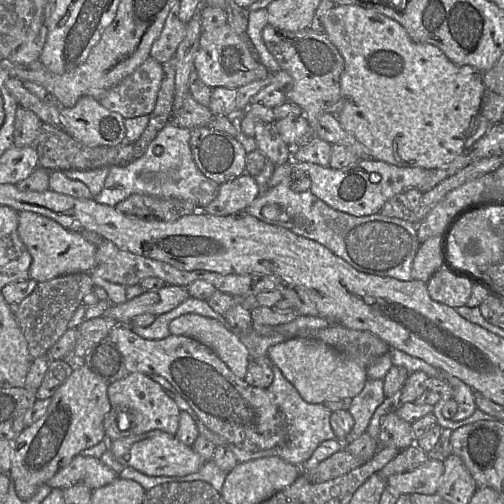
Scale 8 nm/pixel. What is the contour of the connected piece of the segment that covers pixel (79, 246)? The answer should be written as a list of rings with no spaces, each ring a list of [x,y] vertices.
[[[18,211],[18,235],[32,257],[31,279],[45,282],[73,273],[90,273],[95,265],[97,246],[79,233],[68,230],[55,220],[35,212]]]

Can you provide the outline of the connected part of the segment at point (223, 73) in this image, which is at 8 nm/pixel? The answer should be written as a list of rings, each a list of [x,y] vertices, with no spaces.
[[[228,24],[211,31],[202,31],[199,49],[194,58],[194,68],[200,79],[212,89],[216,87],[238,89],[272,75],[253,55],[247,39],[235,33]]]

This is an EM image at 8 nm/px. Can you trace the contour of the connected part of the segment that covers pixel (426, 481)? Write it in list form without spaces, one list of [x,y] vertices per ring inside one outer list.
[[[428,460],[418,469],[411,472],[393,474],[387,478],[388,487],[403,494],[432,495],[437,493],[444,463],[439,460]]]

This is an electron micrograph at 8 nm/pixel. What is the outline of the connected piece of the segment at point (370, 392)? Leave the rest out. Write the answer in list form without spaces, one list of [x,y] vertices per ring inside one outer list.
[[[367,379],[364,389],[349,401],[349,411],[354,419],[354,427],[342,442],[343,444],[354,442],[367,431],[373,414],[385,398],[384,380]]]

